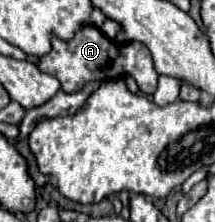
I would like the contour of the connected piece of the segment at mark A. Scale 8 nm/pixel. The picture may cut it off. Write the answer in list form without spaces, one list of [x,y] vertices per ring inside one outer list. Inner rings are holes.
[[[84,25],[68,41],[52,39],[52,51],[42,55],[36,65],[42,73],[54,75],[60,81],[64,93],[76,93],[86,83],[92,83],[92,81],[96,81],[96,83],[114,81],[114,79],[122,79],[126,75],[134,77],[134,81],[138,83],[138,87],[144,93],[154,93],[156,83],[158,83],[158,73],[154,69],[152,55],[148,53],[148,49],[144,45],[140,45],[138,41],[130,41],[128,45],[116,45],[116,41],[108,39],[94,25]]]

